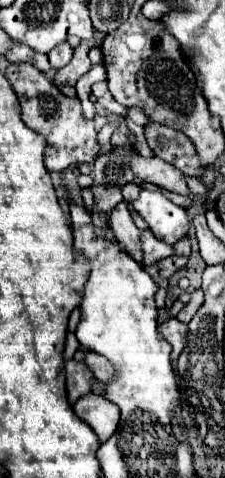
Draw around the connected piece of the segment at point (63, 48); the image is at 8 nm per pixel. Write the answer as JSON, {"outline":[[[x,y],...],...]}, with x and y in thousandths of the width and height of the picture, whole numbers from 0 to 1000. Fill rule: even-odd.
{"outline":[[[262,90],[253,98],[236,98],[236,103],[218,107],[227,140],[271,144],[280,136],[298,136],[298,132],[316,128],[316,115],[324,115],[324,103],[307,98],[307,90]]]}

